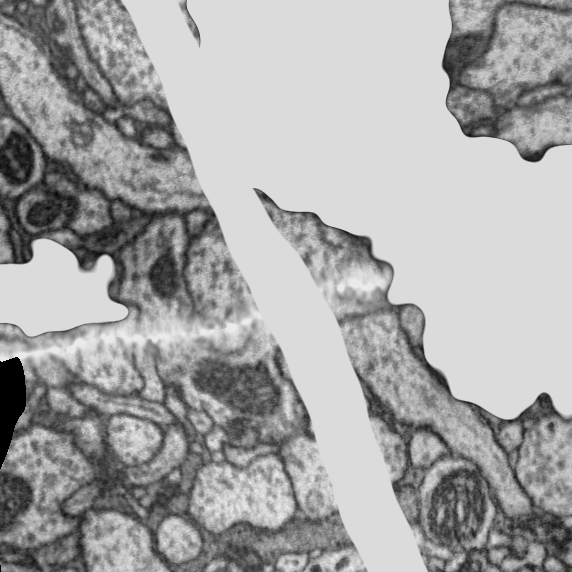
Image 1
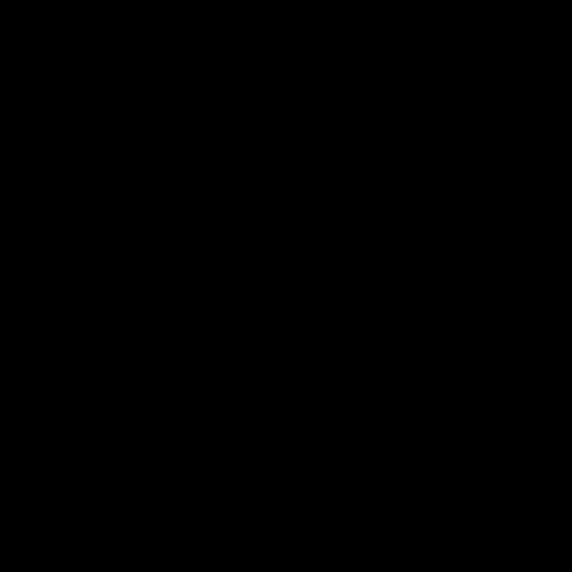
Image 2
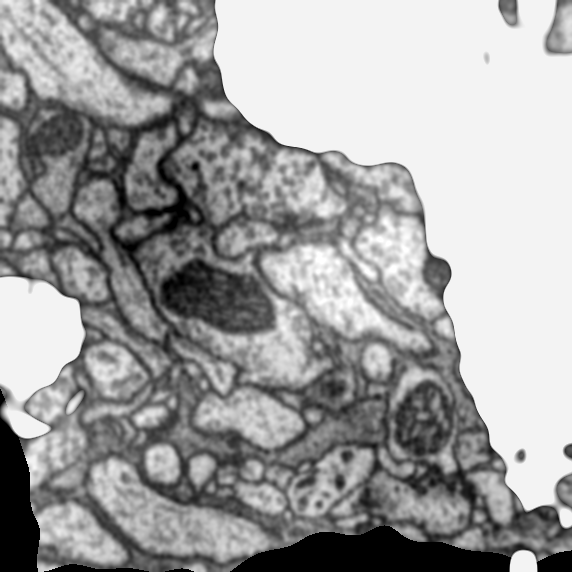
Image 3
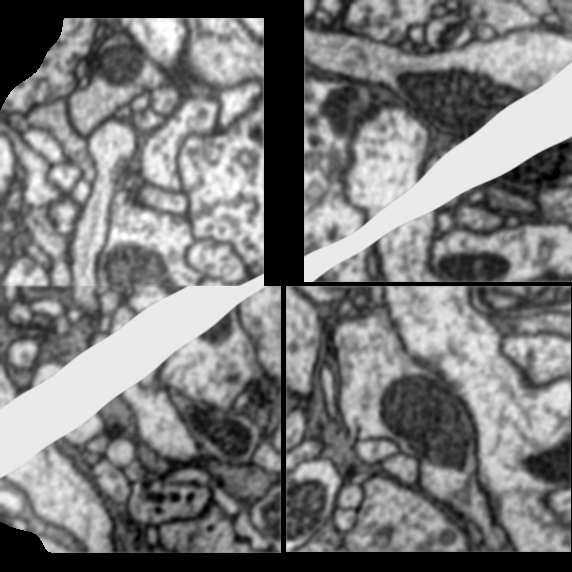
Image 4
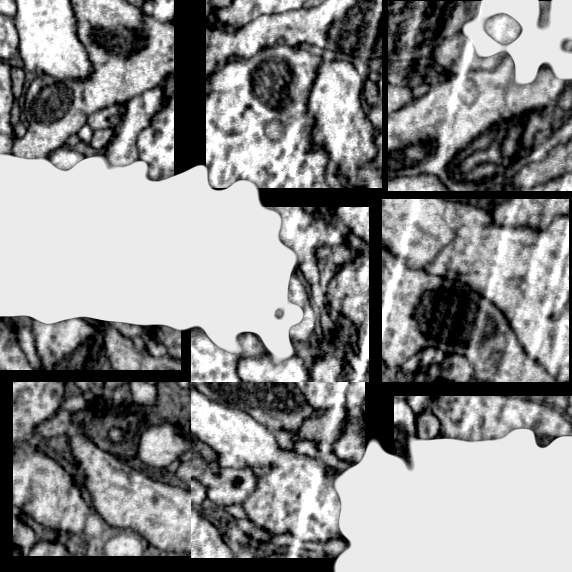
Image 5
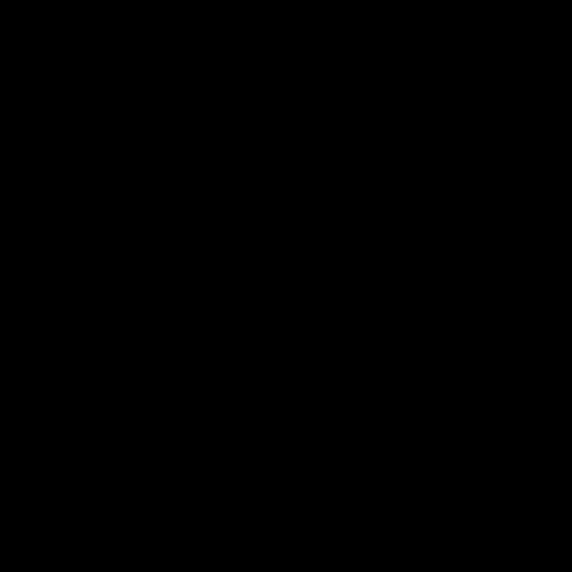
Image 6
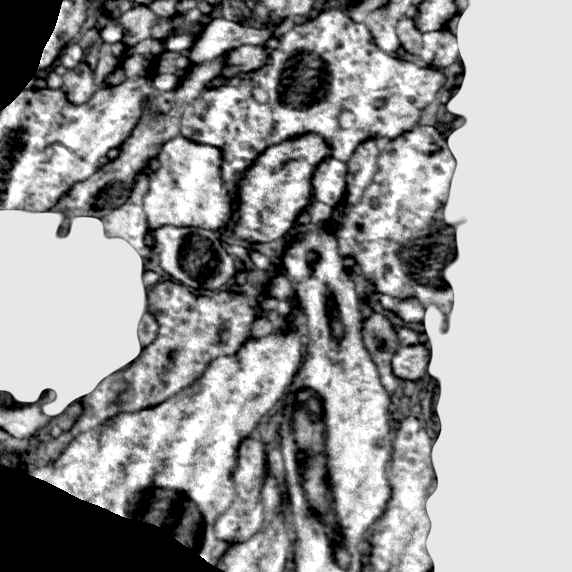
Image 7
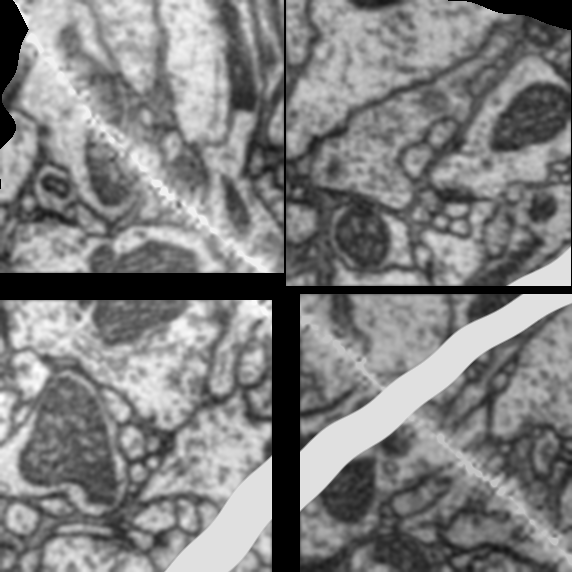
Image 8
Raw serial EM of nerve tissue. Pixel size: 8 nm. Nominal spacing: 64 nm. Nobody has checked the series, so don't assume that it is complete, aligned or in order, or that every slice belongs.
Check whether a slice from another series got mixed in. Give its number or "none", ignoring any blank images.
none

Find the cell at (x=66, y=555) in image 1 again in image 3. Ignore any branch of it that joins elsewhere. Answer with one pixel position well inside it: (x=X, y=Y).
(x=69, y=479)

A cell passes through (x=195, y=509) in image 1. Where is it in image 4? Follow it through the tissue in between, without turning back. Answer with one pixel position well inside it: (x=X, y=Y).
(x=160, y=427)

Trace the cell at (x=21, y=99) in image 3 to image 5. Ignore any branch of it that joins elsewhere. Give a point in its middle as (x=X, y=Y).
(x=0, y=29)

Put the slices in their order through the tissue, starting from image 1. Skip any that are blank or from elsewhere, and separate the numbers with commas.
1, 3, 4, 5, 7, 8

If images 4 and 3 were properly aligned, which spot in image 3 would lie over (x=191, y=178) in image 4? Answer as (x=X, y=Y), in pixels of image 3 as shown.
(x=179, y=181)

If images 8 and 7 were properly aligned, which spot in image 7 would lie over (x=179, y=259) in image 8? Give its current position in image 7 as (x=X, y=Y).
(x=411, y=275)

